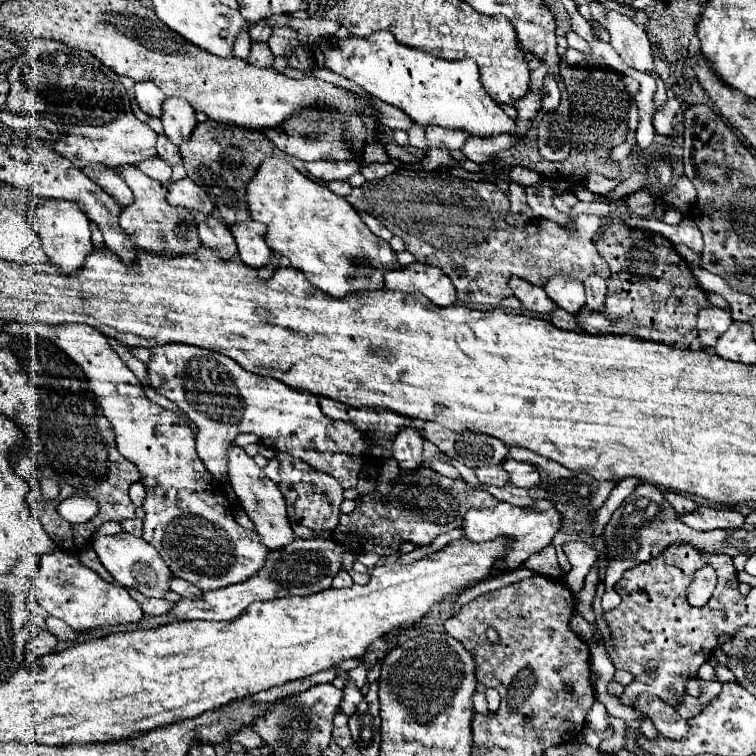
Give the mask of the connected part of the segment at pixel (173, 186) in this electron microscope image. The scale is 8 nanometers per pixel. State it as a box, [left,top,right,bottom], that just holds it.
[167,178,213,214]

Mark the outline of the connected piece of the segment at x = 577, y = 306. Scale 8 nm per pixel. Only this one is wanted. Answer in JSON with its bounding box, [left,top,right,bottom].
[543,274,585,314]

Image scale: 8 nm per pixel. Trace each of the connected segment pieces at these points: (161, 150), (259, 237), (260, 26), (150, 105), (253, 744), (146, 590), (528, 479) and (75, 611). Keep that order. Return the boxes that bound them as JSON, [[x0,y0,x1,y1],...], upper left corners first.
[[157,134,181,166],[231,220,269,268],[249,20,273,42],[135,82,165,118],[227,726,263,748],[93,532,171,598],[501,458,539,488],[35,548,143,632]]

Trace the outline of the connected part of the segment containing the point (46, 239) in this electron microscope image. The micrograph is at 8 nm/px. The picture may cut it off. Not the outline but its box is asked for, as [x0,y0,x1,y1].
[29,198,93,274]

